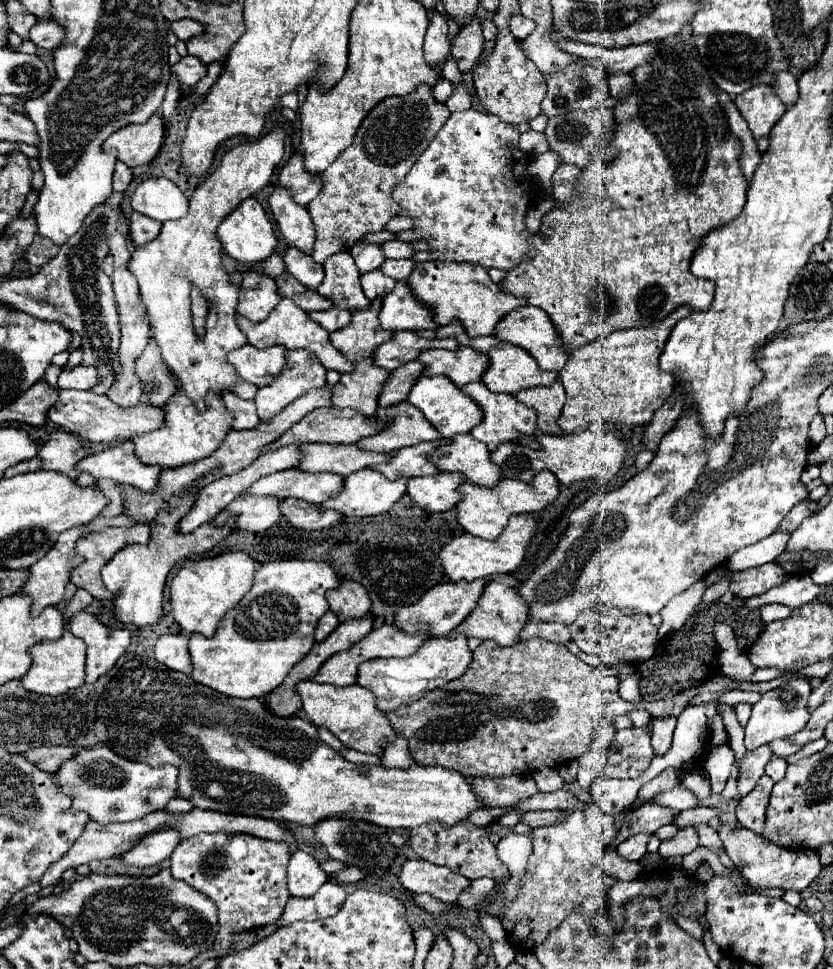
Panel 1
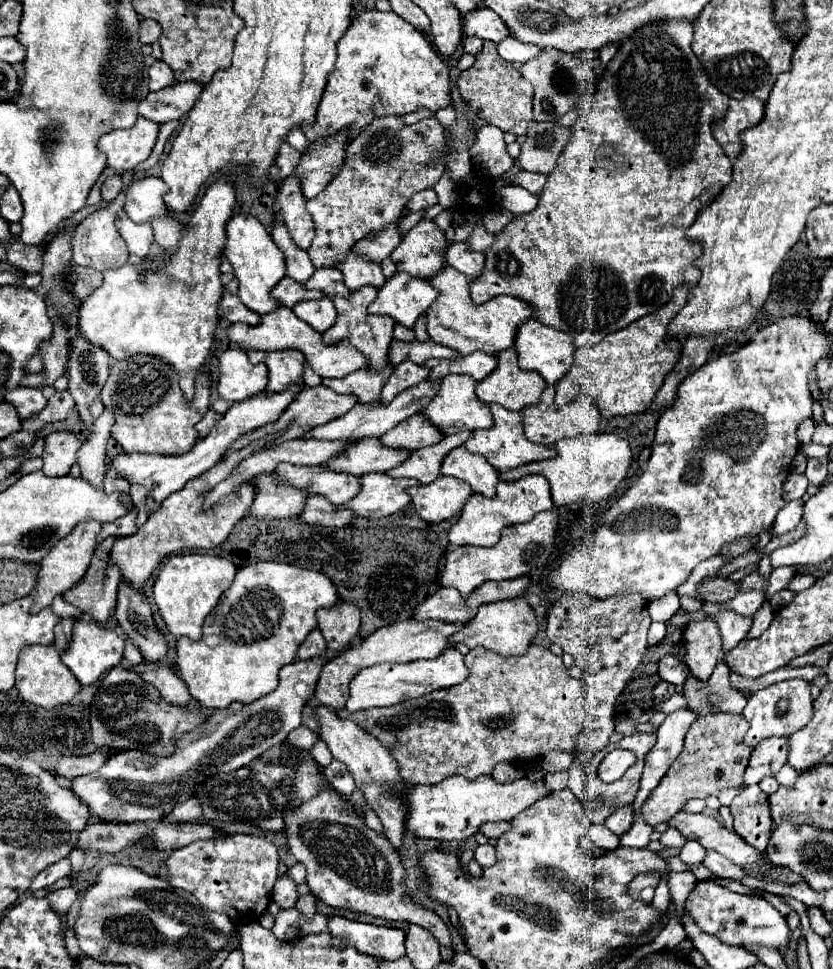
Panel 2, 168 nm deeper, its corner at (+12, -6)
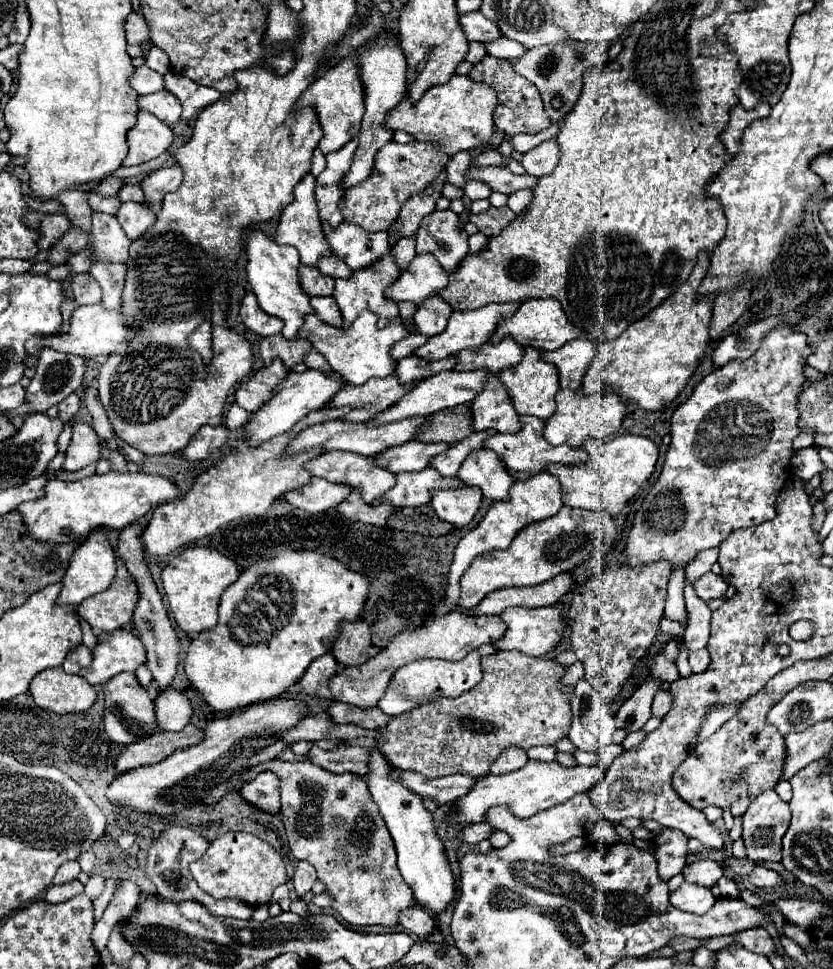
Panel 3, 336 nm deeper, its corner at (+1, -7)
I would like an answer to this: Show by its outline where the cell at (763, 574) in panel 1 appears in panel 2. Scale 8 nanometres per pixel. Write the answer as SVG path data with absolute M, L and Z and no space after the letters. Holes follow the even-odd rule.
M710 577L704 579L698 587L698 599L700 601L710 601L710 603L724 603L736 597L738 593L738 583L722 577Z

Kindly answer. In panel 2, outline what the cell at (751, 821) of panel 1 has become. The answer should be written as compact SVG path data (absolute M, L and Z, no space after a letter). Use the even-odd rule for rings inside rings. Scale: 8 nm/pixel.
M758 785L742 787L732 807L734 831L758 851L764 851L772 835L772 815L768 795Z

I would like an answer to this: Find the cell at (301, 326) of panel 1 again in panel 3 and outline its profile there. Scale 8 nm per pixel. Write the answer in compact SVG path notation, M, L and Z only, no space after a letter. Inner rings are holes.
M363 312L347 330L341 328L333 328L325 322L321 322L315 314L309 314L307 318L303 318L303 326L297 332L295 338L307 338L313 348L317 352L321 352L327 362L331 364L331 368L343 376L345 382L349 384L365 384L369 378L373 376L389 376L395 372L395 362L389 356L389 348L397 342L403 340L407 336L407 330L401 322L401 318L395 318L389 322L389 326L385 326L383 330L379 330L377 324L377 316L371 312Z

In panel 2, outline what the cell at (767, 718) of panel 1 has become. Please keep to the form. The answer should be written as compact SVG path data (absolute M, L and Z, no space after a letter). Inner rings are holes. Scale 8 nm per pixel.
M788 679L788 681L774 683L754 693L748 699L748 705L744 707L742 715L750 723L750 729L744 737L744 743L756 747L762 739L788 737L798 729L802 729L812 719L812 713L814 713L814 699L810 695L810 683L806 679Z

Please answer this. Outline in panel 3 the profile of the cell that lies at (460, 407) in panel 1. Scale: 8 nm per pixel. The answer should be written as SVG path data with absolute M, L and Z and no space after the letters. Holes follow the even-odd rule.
M487 374L483 390L473 398L471 414L475 430L517 432L521 428L519 414L515 412L507 390L495 374Z

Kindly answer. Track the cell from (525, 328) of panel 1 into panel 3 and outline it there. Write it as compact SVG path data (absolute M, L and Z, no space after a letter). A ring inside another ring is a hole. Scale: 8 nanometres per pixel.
M575 338L567 344L563 344L561 348L557 348L555 352L541 352L541 360L549 362L557 368L559 372L559 382L561 388L569 388L569 390L579 390L581 388L581 378L587 372L593 356L595 356L597 346L587 340L587 338Z

